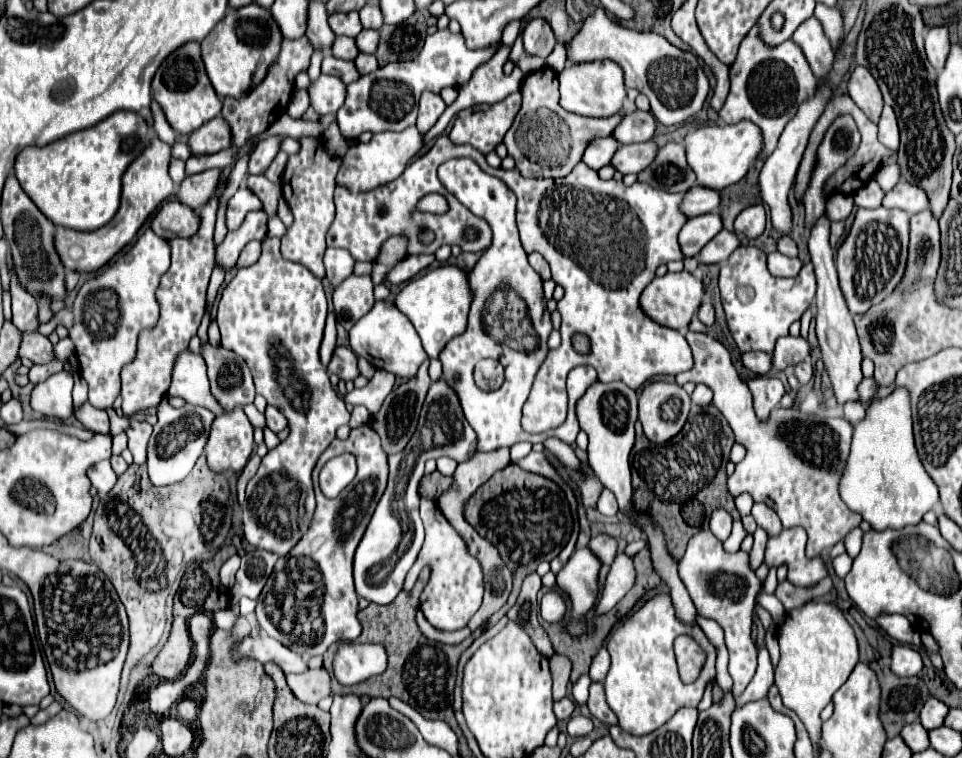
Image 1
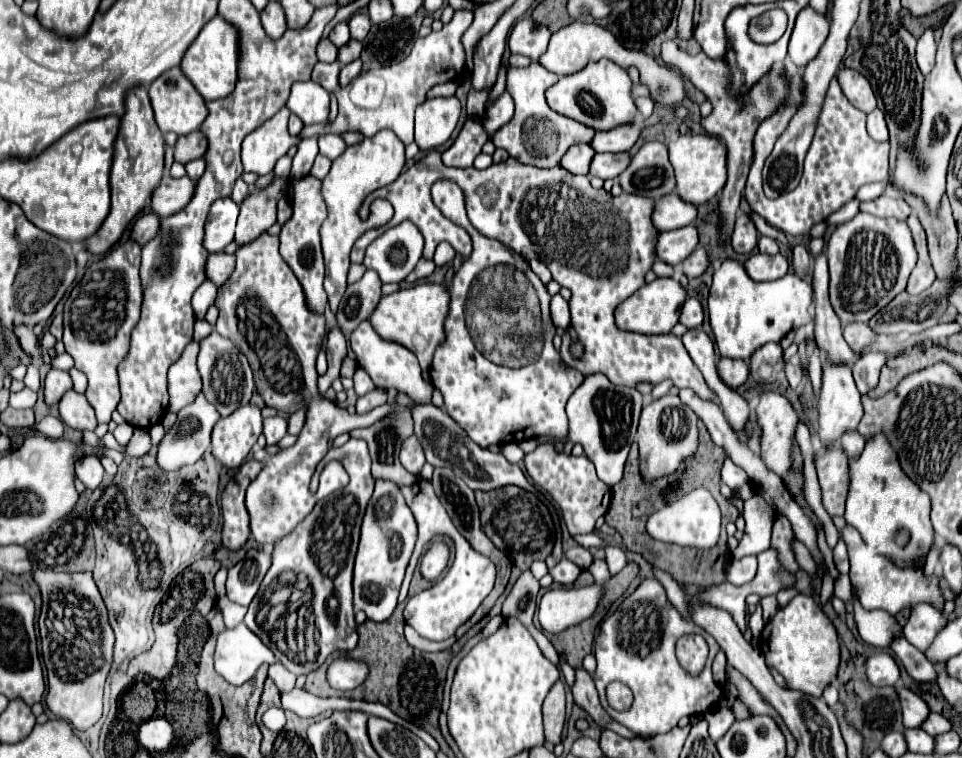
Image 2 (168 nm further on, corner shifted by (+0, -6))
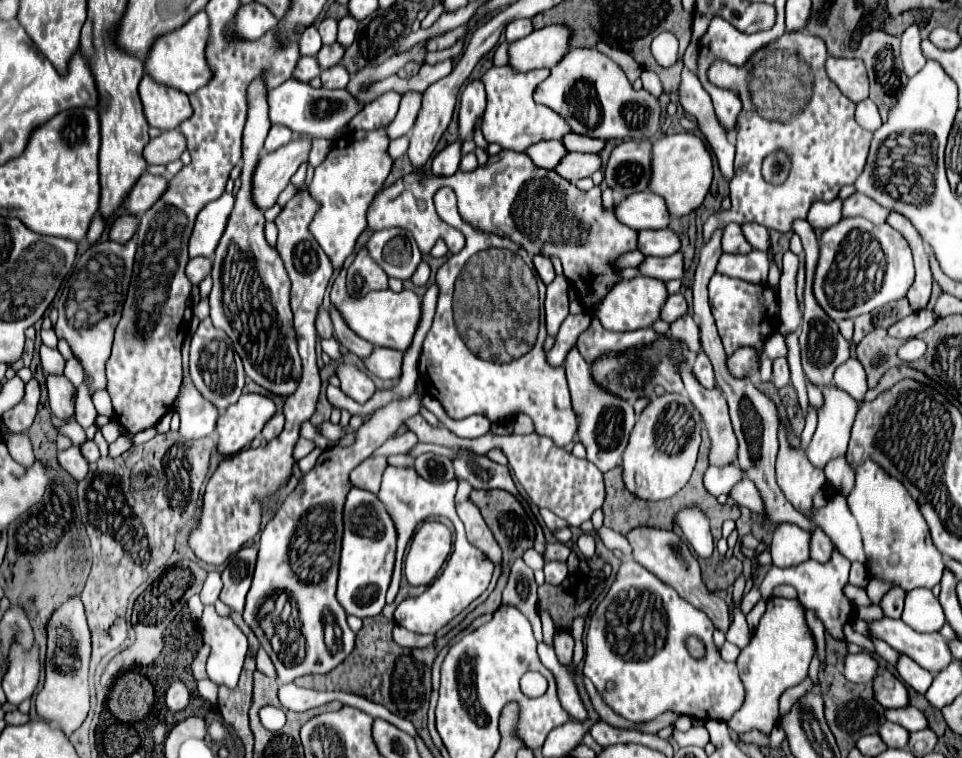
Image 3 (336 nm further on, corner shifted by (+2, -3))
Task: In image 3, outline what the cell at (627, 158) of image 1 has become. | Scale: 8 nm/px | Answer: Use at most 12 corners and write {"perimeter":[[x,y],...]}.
{"perimeter":[[567,153],[555,173],[579,181],[601,169],[599,155]]}

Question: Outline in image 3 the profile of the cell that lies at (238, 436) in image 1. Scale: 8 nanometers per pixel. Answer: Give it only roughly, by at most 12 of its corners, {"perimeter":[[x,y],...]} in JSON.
{"perimeter":[[241,395],[217,421],[219,453],[235,455],[277,413]]}

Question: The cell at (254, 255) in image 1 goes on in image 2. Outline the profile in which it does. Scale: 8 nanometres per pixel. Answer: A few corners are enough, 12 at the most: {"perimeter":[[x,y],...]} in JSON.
{"perimeter":[[211,254],[207,278],[217,286],[233,274],[235,254]]}

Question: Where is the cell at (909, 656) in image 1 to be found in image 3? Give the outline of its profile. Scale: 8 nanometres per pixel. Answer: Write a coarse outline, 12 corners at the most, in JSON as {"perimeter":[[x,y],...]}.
{"perimeter":[[869,653],[847,655],[843,675],[851,683],[869,685],[877,661]]}

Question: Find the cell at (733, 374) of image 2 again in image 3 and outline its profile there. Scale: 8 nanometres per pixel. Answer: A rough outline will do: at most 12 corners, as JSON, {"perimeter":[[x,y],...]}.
{"perimeter":[[697,353],[691,371],[705,389],[715,387],[711,361]]}

